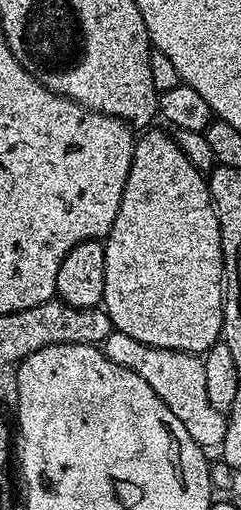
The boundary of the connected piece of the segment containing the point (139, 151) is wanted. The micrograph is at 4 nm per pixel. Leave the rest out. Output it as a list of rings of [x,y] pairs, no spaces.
[[[151,128],[146,131],[144,138],[140,137],[135,143],[135,151],[133,152],[133,164],[129,168],[129,180],[125,180],[125,192],[121,196],[121,208],[117,208],[117,220],[113,220],[113,228],[108,232],[103,242],[103,251],[105,252],[105,292],[103,293],[102,309],[107,311],[112,327],[121,332],[125,332],[125,336],[133,336],[133,340],[141,340],[141,344],[149,344],[153,348],[165,348],[166,350],[176,350],[177,352],[185,352],[186,354],[204,355],[207,353],[215,342],[220,341],[223,332],[223,300],[225,297],[225,275],[223,272],[223,245],[221,244],[221,232],[219,231],[219,221],[215,215],[215,205],[211,202],[211,193],[207,187],[207,178],[198,170],[193,168],[193,164],[189,164],[185,152],[181,152],[181,148],[175,143],[174,137],[170,133],[162,134],[161,131]]]

